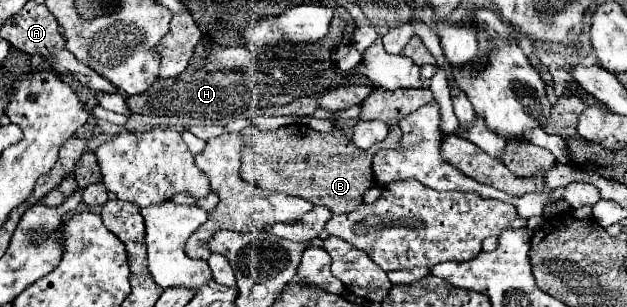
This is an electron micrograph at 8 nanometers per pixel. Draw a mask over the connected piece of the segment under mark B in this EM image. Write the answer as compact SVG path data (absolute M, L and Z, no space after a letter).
M248 125L240 133L248 141L248 145L244 149L244 157L242 157L242 177L262 189L298 195L298 197L310 201L312 205L324 205L334 215L342 215L342 213L350 213L350 211L358 209L364 203L362 201L364 191L368 187L376 185L370 151L358 153L356 145L352 145L352 141L340 129L334 129L332 133L322 133L322 131L314 131L308 125L292 125L292 127L280 127L276 131L260 131L260 129Z

